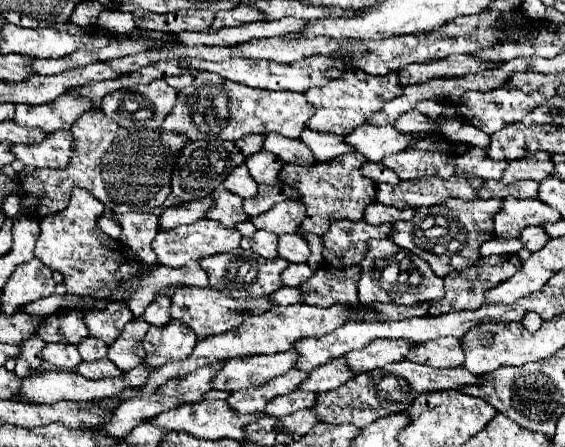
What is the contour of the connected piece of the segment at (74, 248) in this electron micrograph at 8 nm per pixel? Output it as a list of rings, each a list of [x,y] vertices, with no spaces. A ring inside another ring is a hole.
[[[76,188],[72,192],[72,198],[70,198],[70,206],[64,210],[64,212],[58,212],[58,214],[52,214],[52,216],[46,216],[40,220],[40,238],[36,240],[36,258],[42,260],[50,270],[56,270],[64,276],[64,286],[68,290],[68,294],[74,294],[74,296],[92,296],[96,298],[92,306],[86,306],[86,308],[98,308],[98,310],[104,310],[110,302],[118,302],[118,304],[124,304],[124,296],[122,296],[122,288],[132,280],[132,278],[138,278],[142,274],[148,274],[156,264],[148,264],[148,262],[142,262],[138,258],[138,254],[134,254],[128,246],[124,246],[122,242],[118,240],[112,240],[108,234],[104,234],[100,228],[98,228],[98,218],[104,214],[104,204],[98,202],[88,190],[82,190],[82,188]]]

